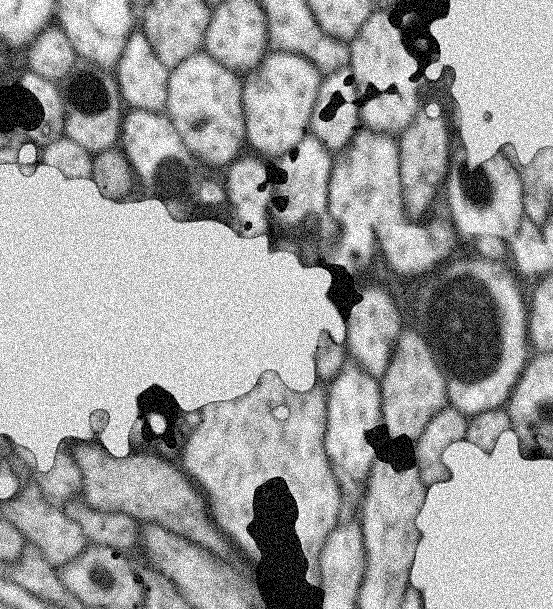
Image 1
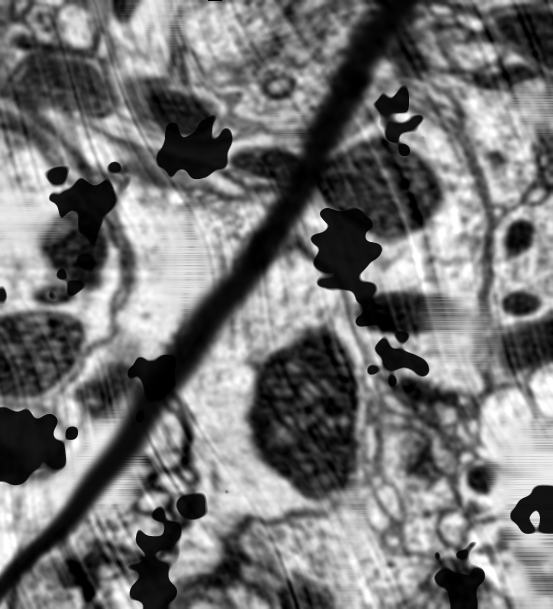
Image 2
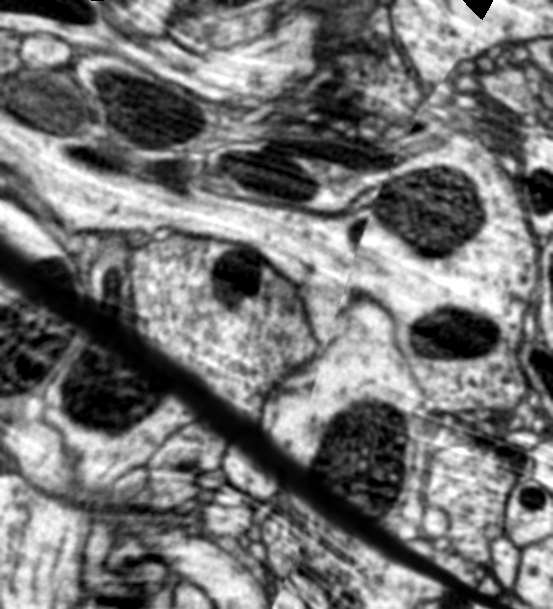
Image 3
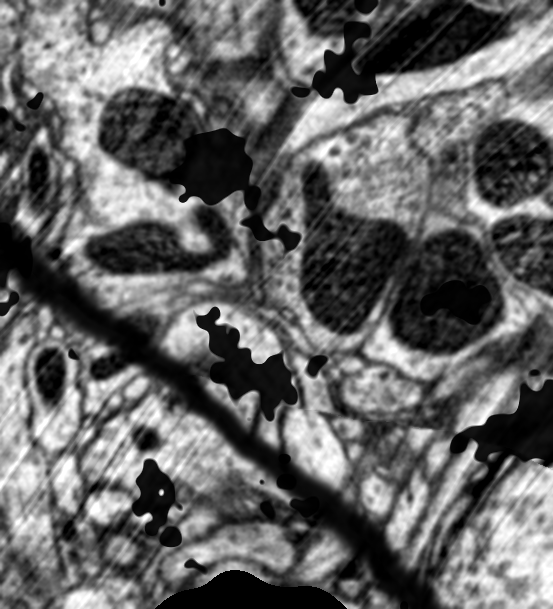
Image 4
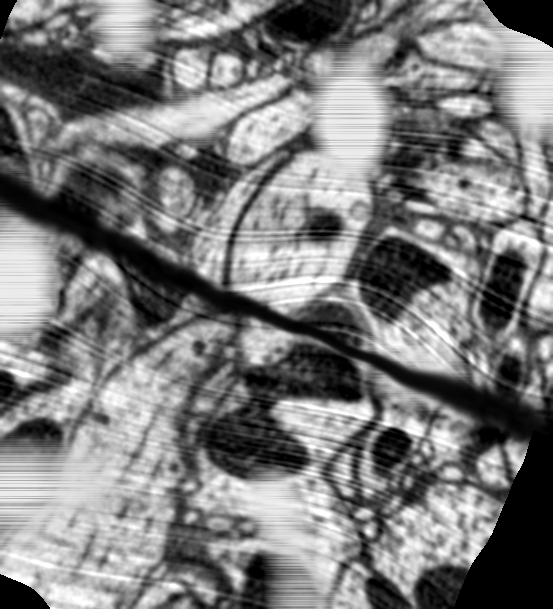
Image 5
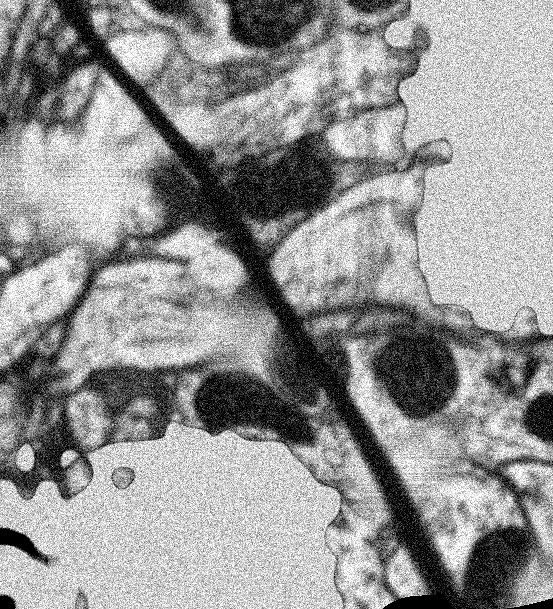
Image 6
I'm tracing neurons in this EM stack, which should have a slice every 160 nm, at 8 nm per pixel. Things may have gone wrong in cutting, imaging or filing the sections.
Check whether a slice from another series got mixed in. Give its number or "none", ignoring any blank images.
1

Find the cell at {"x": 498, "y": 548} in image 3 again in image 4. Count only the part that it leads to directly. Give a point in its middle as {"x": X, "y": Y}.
{"x": 67, "y": 489}

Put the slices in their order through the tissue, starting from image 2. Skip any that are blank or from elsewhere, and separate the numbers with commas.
2, 3, 4, 5, 6

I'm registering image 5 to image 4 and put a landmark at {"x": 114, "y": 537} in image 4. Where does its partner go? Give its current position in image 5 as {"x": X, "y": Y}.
{"x": 511, "y": 131}

